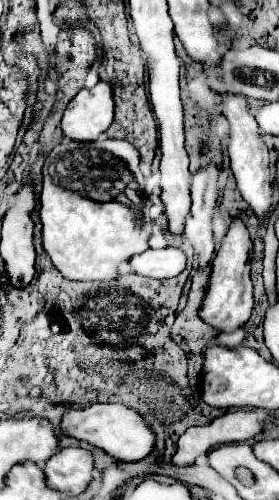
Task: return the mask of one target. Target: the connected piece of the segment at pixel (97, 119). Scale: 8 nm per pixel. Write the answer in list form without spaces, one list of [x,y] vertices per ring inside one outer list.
[[[99,80],[91,90],[83,88],[67,106],[63,114],[63,134],[71,140],[97,140],[113,122],[115,102],[113,86]]]

